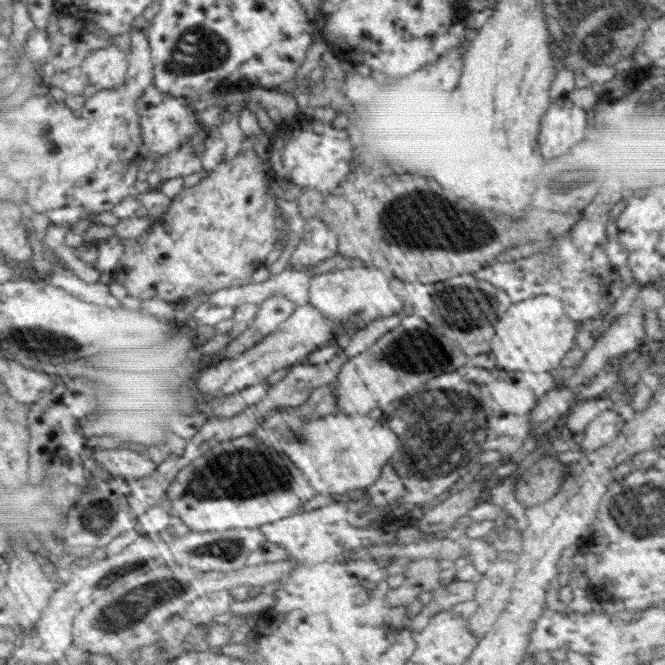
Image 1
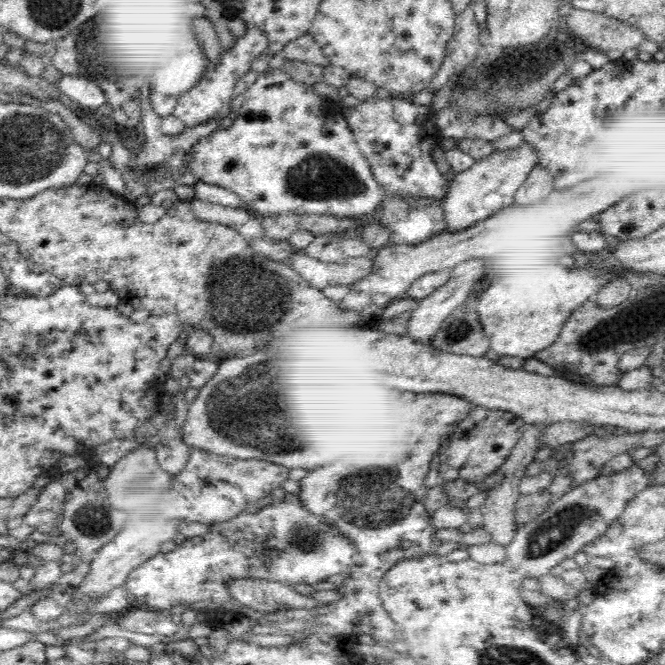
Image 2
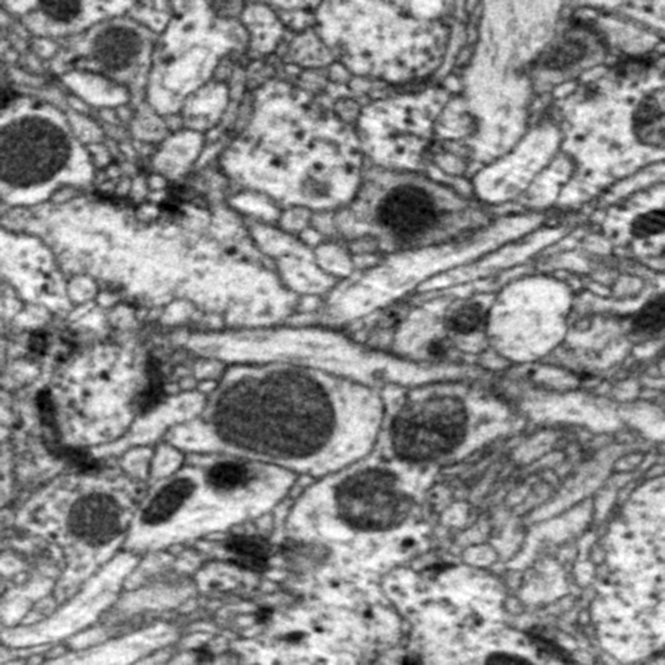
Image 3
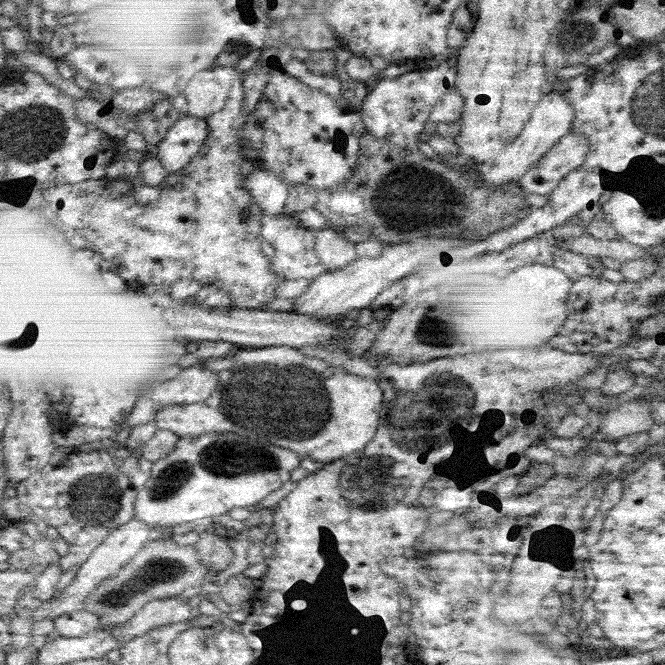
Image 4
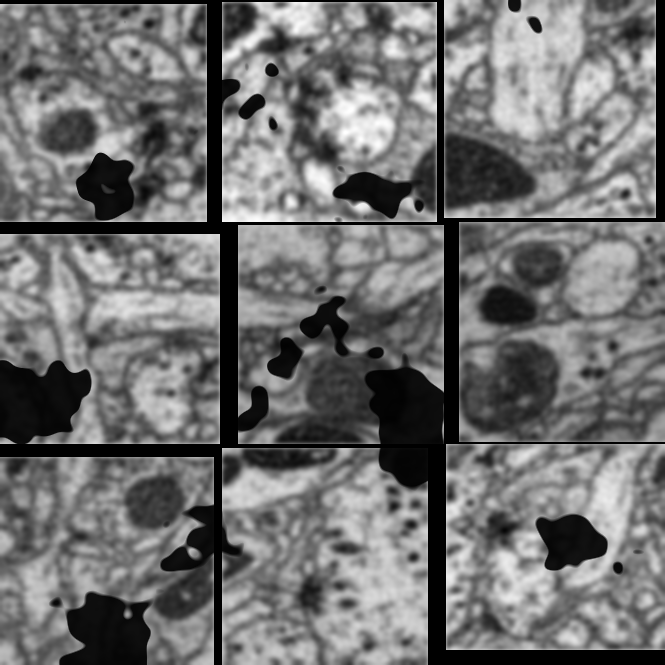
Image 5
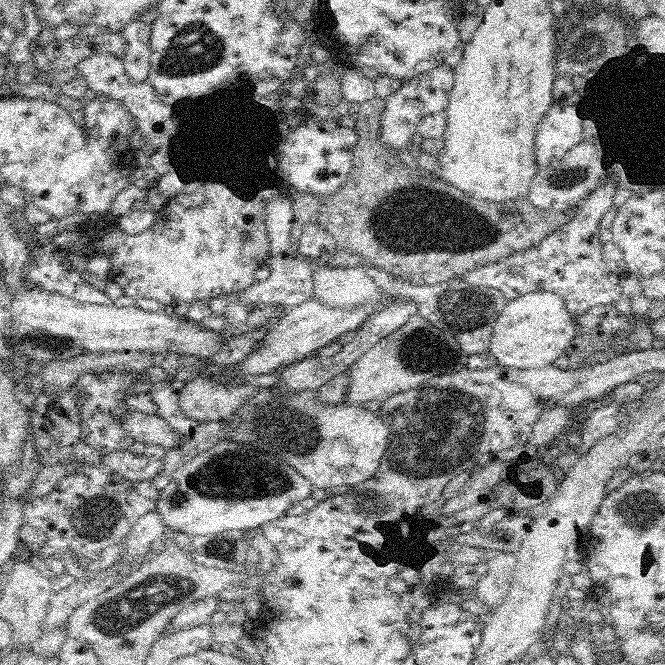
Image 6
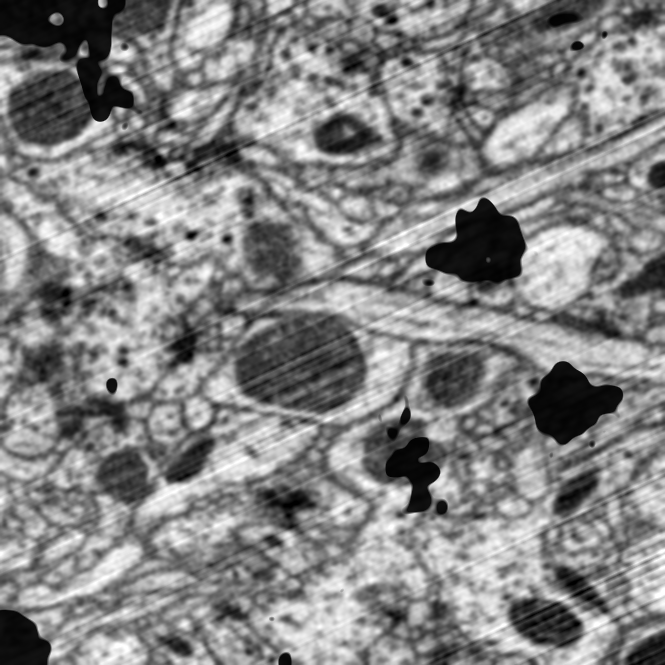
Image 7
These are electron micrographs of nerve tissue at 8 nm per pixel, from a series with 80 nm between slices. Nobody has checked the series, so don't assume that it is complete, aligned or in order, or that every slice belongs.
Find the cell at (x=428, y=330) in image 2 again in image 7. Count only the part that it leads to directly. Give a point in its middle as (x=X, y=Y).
(x=451, y=282)

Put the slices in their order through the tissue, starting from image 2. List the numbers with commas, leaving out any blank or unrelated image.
2, 7, 3, 4, 5, 6, 1

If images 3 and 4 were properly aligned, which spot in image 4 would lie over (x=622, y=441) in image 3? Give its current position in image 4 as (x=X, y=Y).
(x=621, y=425)

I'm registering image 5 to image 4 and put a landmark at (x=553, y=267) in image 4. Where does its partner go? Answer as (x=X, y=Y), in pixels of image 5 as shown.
(x=623, y=234)

